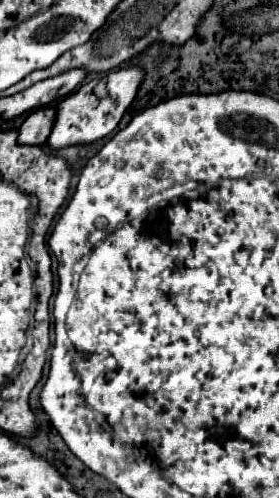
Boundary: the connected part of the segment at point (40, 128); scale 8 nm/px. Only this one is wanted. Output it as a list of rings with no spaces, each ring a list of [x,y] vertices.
[[[43,107],[33,111],[19,129],[19,143],[43,145],[51,133],[55,121],[55,107]]]

